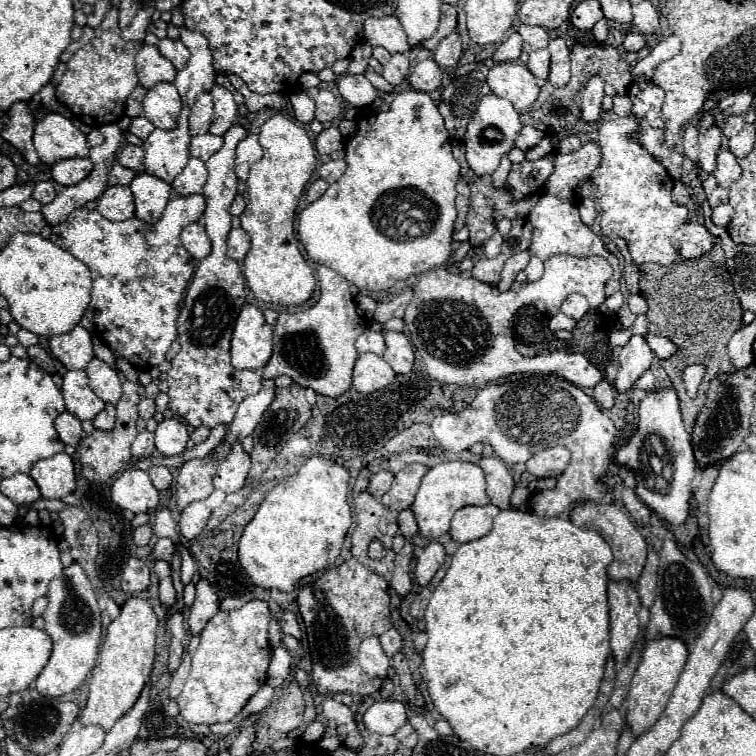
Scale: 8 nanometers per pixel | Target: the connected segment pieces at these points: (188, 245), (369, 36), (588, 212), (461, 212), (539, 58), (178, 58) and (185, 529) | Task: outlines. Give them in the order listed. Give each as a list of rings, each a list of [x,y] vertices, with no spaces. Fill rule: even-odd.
[[[199,222],[189,224],[183,232],[181,232],[181,242],[185,246],[185,250],[195,258],[195,260],[203,260],[209,252],[211,252],[211,242],[205,234],[205,228]]]
[[[395,16],[369,18],[364,22],[363,39],[371,46],[381,46],[391,54],[409,52],[407,34]]]
[[[583,198],[579,202],[579,212],[581,212],[581,220],[585,224],[593,224],[593,220],[597,218],[597,208],[595,208],[595,202],[591,198]]]
[[[463,178],[457,182],[457,220],[455,220],[455,230],[461,230],[465,224],[465,214],[469,206],[469,186]]]
[[[535,50],[529,54],[527,68],[541,80],[547,80],[549,74],[549,52],[547,50]]]
[[[163,38],[163,40],[159,42],[159,52],[161,52],[165,58],[169,58],[169,60],[175,64],[175,68],[183,68],[185,62],[189,60],[189,50],[187,50],[187,46],[185,46],[181,40]]]
[[[203,502],[189,504],[181,512],[181,520],[179,520],[179,532],[181,532],[181,536],[187,538],[187,540],[197,538],[203,532],[209,514],[211,514],[211,510]]]

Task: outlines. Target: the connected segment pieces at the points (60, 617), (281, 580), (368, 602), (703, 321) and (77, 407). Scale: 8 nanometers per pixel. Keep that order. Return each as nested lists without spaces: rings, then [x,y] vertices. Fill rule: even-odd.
[[[77,562],[67,566],[63,570],[63,576],[51,580],[47,598],[49,606],[43,618],[45,632],[53,640],[53,652],[49,656],[47,666],[37,676],[35,686],[43,696],[61,696],[73,692],[95,666],[97,646],[101,642],[101,614],[97,608],[97,598],[91,588],[91,582]]]
[[[323,456],[305,460],[297,474],[281,480],[265,496],[239,540],[239,562],[251,580],[263,588],[289,592],[303,576],[329,568],[353,522],[347,496],[349,470]]]
[[[351,558],[337,568],[329,568],[315,582],[301,586],[297,604],[307,630],[313,684],[317,686],[317,692],[325,696],[335,692],[359,696],[375,694],[379,690],[379,682],[359,668],[357,650],[367,636],[381,636],[392,627],[387,580],[377,572],[367,570],[357,558]]]
[[[715,244],[707,256],[685,260],[677,258],[675,264],[643,264],[641,268],[641,294],[649,302],[649,334],[655,336],[667,336],[675,346],[677,352],[665,360],[661,360],[661,368],[669,374],[673,388],[679,394],[679,405],[685,429],[689,434],[693,431],[693,422],[697,412],[703,406],[705,390],[709,386],[709,380],[719,372],[731,372],[731,358],[727,356],[727,344],[735,330],[743,324],[743,310],[739,304],[739,298],[735,296],[731,274],[725,268],[725,256],[723,250]],[[691,364],[705,366],[705,376],[701,380],[701,386],[697,390],[697,396],[687,396],[685,384],[683,384],[683,368]]]
[[[69,370],[63,376],[61,394],[67,412],[77,416],[79,420],[93,420],[105,408],[105,402],[89,388],[89,378],[85,370]]]

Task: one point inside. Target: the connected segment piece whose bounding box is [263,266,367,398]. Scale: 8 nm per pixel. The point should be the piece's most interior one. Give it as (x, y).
(316, 348)

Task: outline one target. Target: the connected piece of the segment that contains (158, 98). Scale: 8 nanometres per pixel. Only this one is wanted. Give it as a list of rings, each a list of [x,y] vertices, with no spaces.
[[[159,82],[153,88],[147,90],[147,96],[143,98],[143,110],[145,116],[159,128],[159,130],[171,130],[177,124],[177,116],[181,112],[181,96],[177,94],[177,88],[169,82]]]

